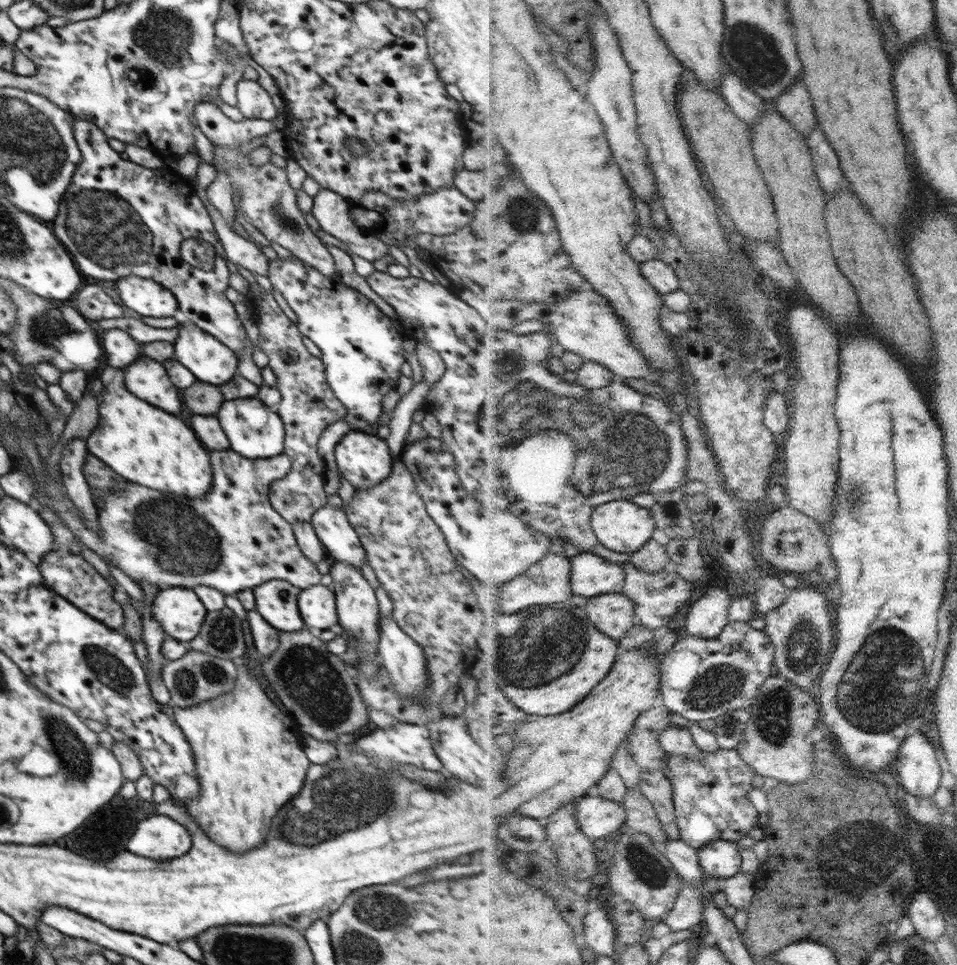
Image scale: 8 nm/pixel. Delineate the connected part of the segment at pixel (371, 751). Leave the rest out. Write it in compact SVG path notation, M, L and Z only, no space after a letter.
M404 723L392 724L392 728L384 728L384 730L374 730L370 734L360 734L362 738L358 738L356 742L352 742L353 755L356 753L364 753L365 761L374 763L377 768L384 772L396 772L394 766L390 764L410 764L422 770L444 771L441 760L436 757L429 738L429 730L419 725L411 725Z

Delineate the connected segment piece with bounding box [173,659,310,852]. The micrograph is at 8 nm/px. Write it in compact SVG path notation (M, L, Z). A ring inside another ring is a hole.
M240 659L237 661L237 676L234 690L228 694L200 706L192 708L173 707L175 722L183 730L186 742L192 748L195 758L195 769L201 786L197 798L185 804L188 814L202 826L206 836L220 846L230 848L232 852L246 852L260 846L268 836L268 828L272 828L272 816L301 790L310 768L310 762L300 746L299 726L286 710L280 710L270 696L260 686L256 676Z

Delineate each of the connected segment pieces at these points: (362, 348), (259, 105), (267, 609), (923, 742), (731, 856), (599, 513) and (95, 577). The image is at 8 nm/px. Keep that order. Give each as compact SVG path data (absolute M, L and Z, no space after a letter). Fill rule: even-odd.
M292 254L292 258L276 258L269 262L268 279L296 314L297 327L305 338L311 340L322 353L321 361L325 366L326 380L345 406L345 417L351 430L364 430L377 424L382 412L382 398L390 390L397 390L400 380L400 366L406 362L404 358L402 336L392 325L390 319L362 293L342 283L333 282L319 271L301 262Z
M247 79L237 82L237 107L245 118L273 120L277 109L268 92L258 83Z
M268 581L254 591L255 610L270 626L282 632L296 632L304 629L297 598L301 591L286 581Z
M923 728L912 730L896 763L906 792L918 798L933 798L940 784L940 764Z
M712 841L700 849L701 863L708 877L725 880L742 870L742 852L736 842Z
M630 499L600 505L593 514L592 522L600 543L616 552L626 553L635 553L643 549L652 540L657 528L653 509L644 508Z
M70 549L51 550L41 558L37 566L50 590L68 599L74 606L98 619L108 628L116 631L123 626L123 608L113 599L114 587L81 554L74 554Z

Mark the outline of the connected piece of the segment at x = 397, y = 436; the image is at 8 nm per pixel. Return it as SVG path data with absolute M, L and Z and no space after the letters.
M425 380L416 383L410 392L399 400L391 412L391 419L388 425L390 435L385 441L392 458L396 462L406 447L405 440L406 436L408 436L408 429L413 423L412 414L425 402L425 396L429 390L430 386Z

